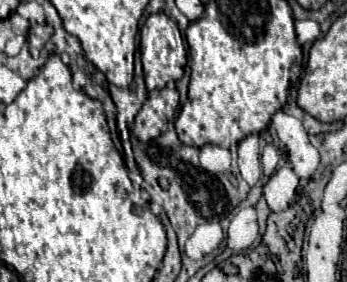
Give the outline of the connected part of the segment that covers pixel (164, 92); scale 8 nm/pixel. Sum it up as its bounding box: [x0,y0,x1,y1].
[134,86,178,142]

